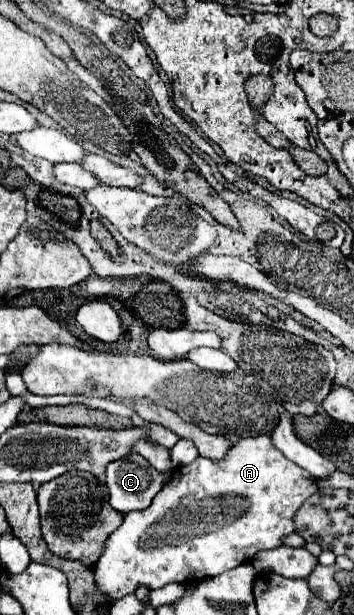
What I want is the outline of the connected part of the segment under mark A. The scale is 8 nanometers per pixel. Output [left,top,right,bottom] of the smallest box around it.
[92,435,318,599]

